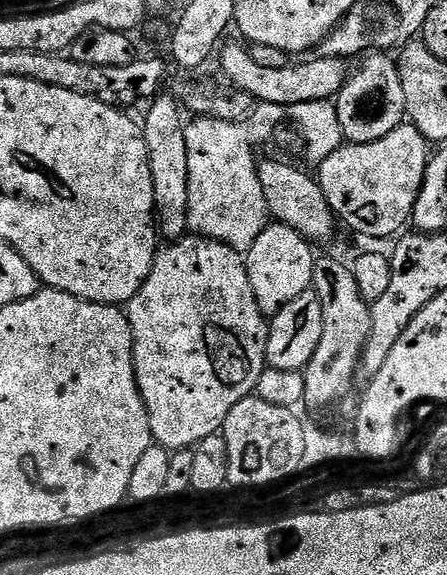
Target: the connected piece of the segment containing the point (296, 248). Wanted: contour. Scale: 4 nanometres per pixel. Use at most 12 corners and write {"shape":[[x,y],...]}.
{"shape":[[270,222],[245,253],[256,306],[272,318],[311,291],[316,252]]}

